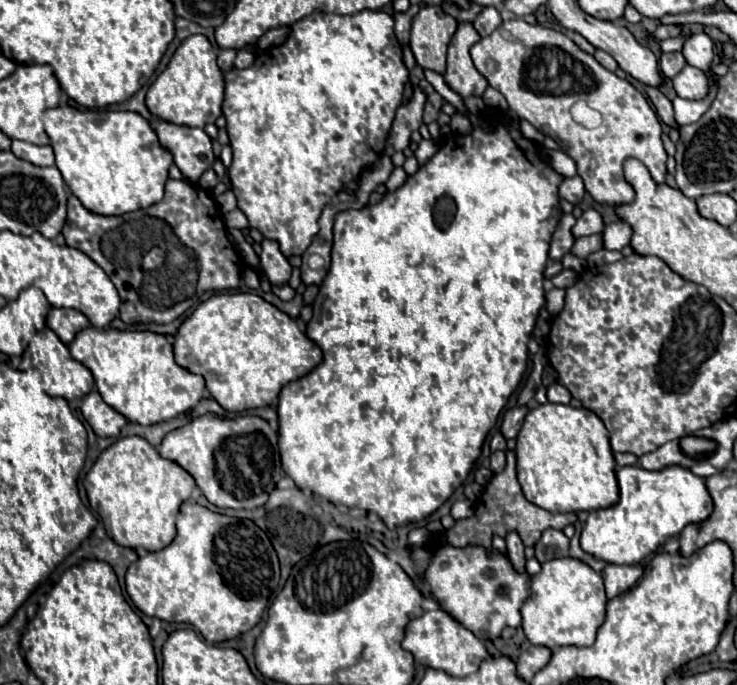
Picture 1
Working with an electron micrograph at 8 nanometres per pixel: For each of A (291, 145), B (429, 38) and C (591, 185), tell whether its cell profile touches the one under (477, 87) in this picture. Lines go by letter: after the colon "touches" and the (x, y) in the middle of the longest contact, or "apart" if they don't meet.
A: apart
B: touches (448, 48)
C: touches (474, 64)

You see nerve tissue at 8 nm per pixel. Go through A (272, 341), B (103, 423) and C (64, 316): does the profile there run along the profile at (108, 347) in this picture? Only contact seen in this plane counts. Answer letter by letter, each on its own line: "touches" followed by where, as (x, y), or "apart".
A: touches (186, 367)
B: touches (110, 405)
C: touches (78, 331)

